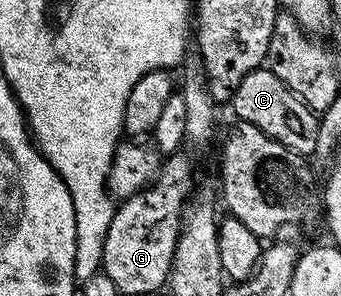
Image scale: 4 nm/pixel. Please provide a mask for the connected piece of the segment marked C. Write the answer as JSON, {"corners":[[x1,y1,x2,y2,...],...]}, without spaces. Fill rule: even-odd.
{"corners":[[265,69,248,73,248,77,240,81,240,89,236,89,232,106,241,122,256,125,260,133,280,141,280,145,292,149,297,155,313,156,319,116,308,109,308,105,304,105,304,101,300,101,300,97,296,97,296,93,292,93,292,89,288,89,288,85,276,77,276,73]]}

